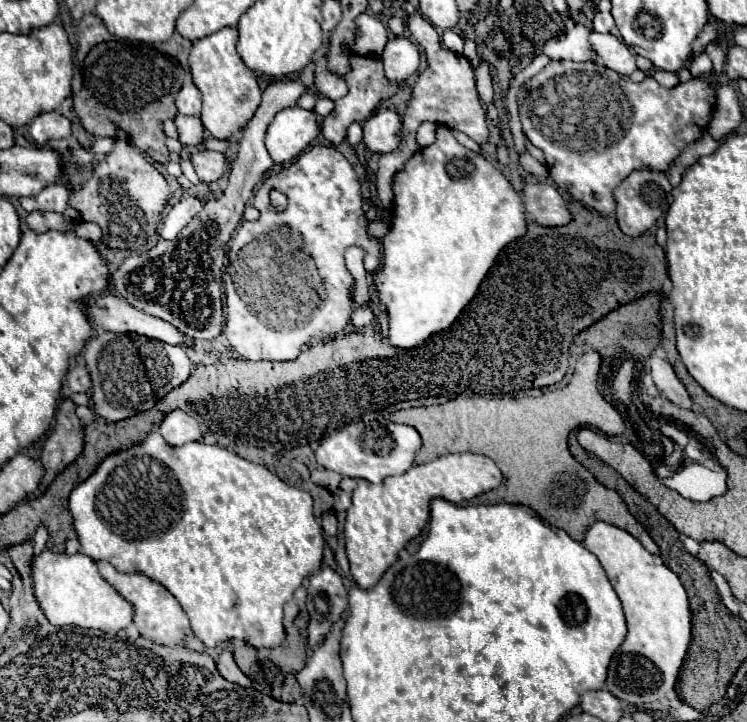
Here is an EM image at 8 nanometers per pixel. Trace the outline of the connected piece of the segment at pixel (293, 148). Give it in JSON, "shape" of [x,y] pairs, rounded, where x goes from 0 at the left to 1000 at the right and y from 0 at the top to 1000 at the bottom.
{"shape":[[[383,150],[369,158],[356,180],[356,208],[367,227],[386,227],[404,213],[426,188],[420,155],[407,150]]]}

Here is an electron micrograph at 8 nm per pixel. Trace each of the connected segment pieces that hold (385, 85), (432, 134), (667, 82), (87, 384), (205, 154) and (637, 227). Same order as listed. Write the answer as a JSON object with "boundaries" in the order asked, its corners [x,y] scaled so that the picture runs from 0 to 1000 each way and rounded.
{"boundaries":[[[[469,78],[469,97],[461,102],[461,111],[466,116],[466,130],[455,139],[450,139],[450,150],[434,163],[431,169],[431,188],[444,199],[444,202],[452,202],[461,197],[463,191],[463,180],[471,169],[487,169],[498,152],[506,147],[509,139],[514,136],[522,136],[525,130],[530,130],[538,116],[522,116],[514,105],[514,97],[511,97],[511,86],[509,80],[498,80],[498,78]]],[[[565,169],[562,177],[560,177],[560,186],[557,186],[557,194],[560,199],[568,205],[568,202],[576,202],[581,194],[584,194],[584,180],[586,180],[589,172],[584,169]]],[[[876,97],[873,105],[889,119],[889,122],[902,122],[908,116],[908,102],[902,100],[889,100],[889,97]]],[[[99,504],[91,512],[91,535],[96,543],[118,543],[123,537],[123,526],[120,526],[120,515],[112,504]]],[[[265,208],[254,216],[254,222],[257,222],[257,230],[260,230],[265,247],[276,255],[295,249],[308,233],[305,219],[289,208]]],[[[851,235],[851,238],[846,238],[822,263],[825,302],[827,302],[830,319],[835,324],[841,324],[841,327],[857,327],[865,319],[870,319],[878,310],[878,305],[886,296],[892,296],[892,291],[897,288],[897,263],[900,263],[900,255],[894,252],[892,241],[886,241],[886,238],[873,238],[873,235]]]]}

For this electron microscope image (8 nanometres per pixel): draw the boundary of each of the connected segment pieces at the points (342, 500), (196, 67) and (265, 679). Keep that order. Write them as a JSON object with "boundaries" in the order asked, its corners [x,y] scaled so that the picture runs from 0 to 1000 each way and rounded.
{"boundaries":[[[[451,677],[446,681],[447,688],[447,706],[450,709],[463,709],[469,701],[471,701],[471,693],[469,693],[469,684],[458,681],[456,677]]],[[[297,39],[295,44],[268,53],[257,61],[252,89],[257,100],[257,114],[270,130],[270,172],[286,191],[305,191],[321,183],[340,161],[348,147],[351,125],[337,97],[327,91],[316,72],[319,42]]],[[[407,873],[404,875],[386,875],[383,886],[372,898],[337,898],[332,889],[316,886],[311,892],[311,903],[313,903],[319,925],[337,942],[343,956],[356,958],[375,972],[399,972],[404,967],[396,934],[407,925],[410,911],[412,911]]]]}

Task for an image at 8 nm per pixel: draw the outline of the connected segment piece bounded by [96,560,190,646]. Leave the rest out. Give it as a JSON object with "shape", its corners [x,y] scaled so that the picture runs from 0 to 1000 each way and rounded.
{"shape":[[[131,776],[131,789],[134,795],[179,839],[179,864],[185,867],[187,878],[209,892],[246,892],[244,884],[254,875],[254,861],[238,831],[206,801],[190,795],[190,792],[177,792],[177,795],[163,795],[158,792],[150,781],[142,776]]]}

